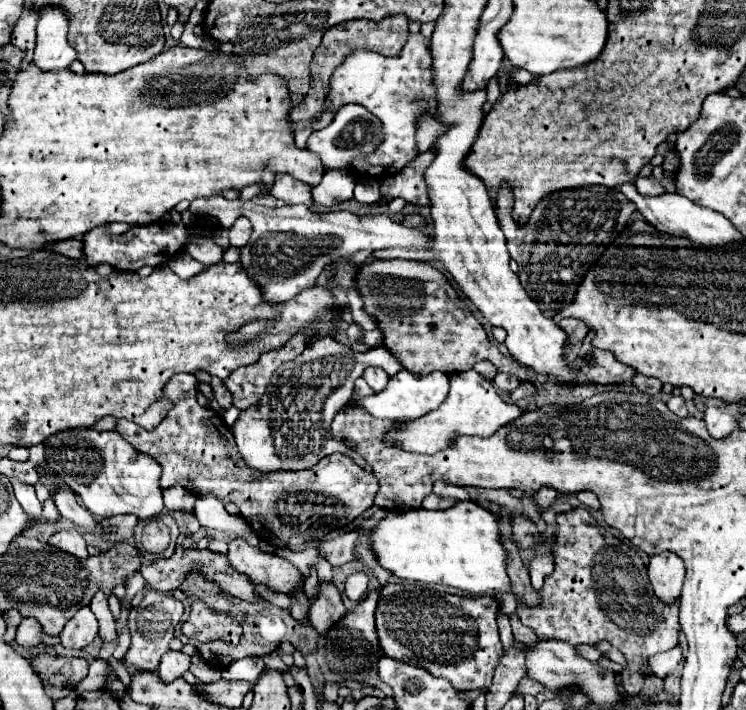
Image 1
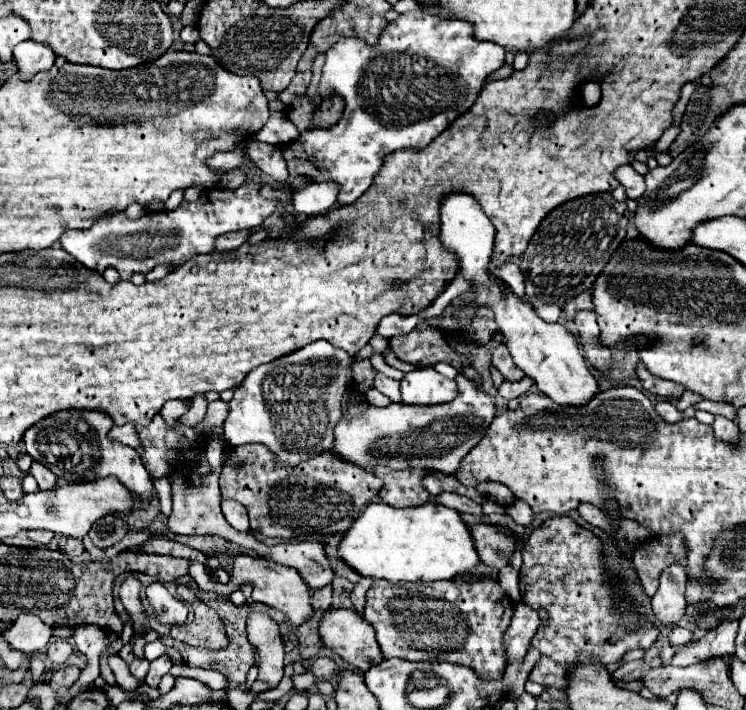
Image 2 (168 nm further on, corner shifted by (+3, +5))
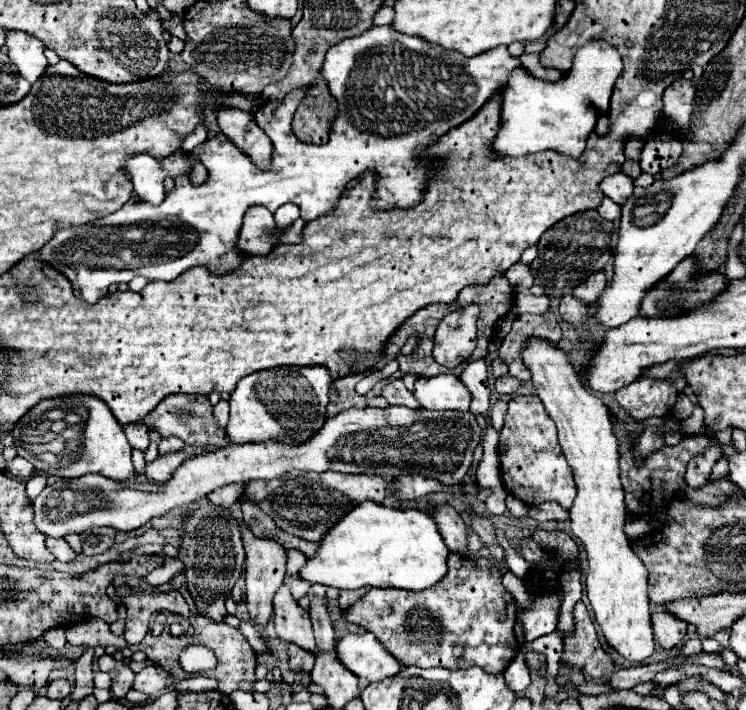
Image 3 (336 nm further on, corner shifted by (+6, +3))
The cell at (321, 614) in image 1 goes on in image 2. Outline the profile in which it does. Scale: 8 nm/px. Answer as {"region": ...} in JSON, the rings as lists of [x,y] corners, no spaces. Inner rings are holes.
{"region":[[[328,609],[328,611],[324,611],[318,631],[320,631],[322,643],[326,649],[330,649],[334,655],[342,657],[344,661],[348,661],[350,665],[354,665],[362,671],[366,671],[368,667],[374,667],[376,663],[380,663],[380,659],[384,659],[378,643],[376,643],[376,635],[372,631],[372,625],[366,623],[352,609]]]}

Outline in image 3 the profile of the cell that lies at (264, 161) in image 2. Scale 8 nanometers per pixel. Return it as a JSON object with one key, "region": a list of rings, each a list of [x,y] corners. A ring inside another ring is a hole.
{"region":[[[221,107],[217,109],[217,123],[225,137],[229,137],[239,149],[245,149],[249,153],[251,161],[269,167],[273,145],[263,129],[257,127],[253,121],[253,115],[235,107]]]}

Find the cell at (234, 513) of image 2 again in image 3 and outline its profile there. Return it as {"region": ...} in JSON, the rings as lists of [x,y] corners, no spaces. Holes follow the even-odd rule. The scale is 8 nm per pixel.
{"region":[[[237,483],[237,485],[227,485],[227,487],[221,487],[217,491],[211,491],[207,495],[207,499],[211,503],[219,503],[219,505],[225,505],[227,509],[239,501],[239,497],[245,493],[245,483]]]}

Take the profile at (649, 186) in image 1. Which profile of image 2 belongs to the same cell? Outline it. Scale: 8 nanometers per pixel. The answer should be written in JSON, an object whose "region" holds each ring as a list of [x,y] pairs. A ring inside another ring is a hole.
{"region":[[[632,165],[618,167],[618,169],[616,169],[616,177],[618,177],[620,185],[626,187],[628,197],[632,197],[632,199],[638,199],[638,197],[644,193],[644,189],[646,189],[644,175],[640,175],[638,171],[634,171]]]}

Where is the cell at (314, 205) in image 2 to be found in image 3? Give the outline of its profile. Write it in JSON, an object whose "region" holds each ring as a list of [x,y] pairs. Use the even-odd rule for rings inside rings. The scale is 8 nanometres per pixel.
{"region":[[[281,205],[281,209],[275,211],[275,221],[279,229],[287,229],[293,225],[293,221],[299,217],[295,205]]]}

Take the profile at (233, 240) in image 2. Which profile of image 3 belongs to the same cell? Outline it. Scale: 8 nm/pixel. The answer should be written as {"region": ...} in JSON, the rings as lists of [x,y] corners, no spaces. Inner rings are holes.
{"region":[[[261,205],[247,209],[239,233],[239,249],[249,255],[269,255],[277,243],[273,213]]]}

